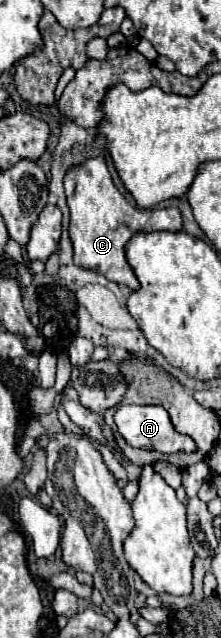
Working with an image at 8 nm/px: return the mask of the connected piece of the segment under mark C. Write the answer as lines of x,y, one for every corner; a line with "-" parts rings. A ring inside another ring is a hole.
104,157
88,159
68,171
64,179
68,207
70,207
70,239
74,245
74,263
82,269
96,271
108,281
114,281
132,291
138,289
138,279
126,261
126,243
136,233
152,231
180,231
182,217
178,207
168,209
138,209
130,205
114,187

